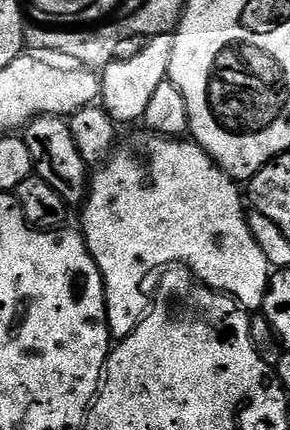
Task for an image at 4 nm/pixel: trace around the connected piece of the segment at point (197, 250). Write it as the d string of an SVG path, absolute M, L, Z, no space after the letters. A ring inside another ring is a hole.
M142 132L135 134L127 143L120 145L115 153L94 171L93 177L89 182L89 189L85 199L83 210L83 226L81 233L87 240L87 247L97 264L97 268L103 277L103 287L107 297L107 327L111 329L111 337L115 340L128 338L135 329L141 324L141 320L149 307L152 305L153 298L147 295L147 277L151 270L158 271L160 268L171 268L174 266L184 266L204 286L212 290L218 290L220 293L228 294L235 299L245 310L249 312L260 311L263 307L264 297L267 295L267 287L270 284L271 267L268 264L268 258L261 251L261 246L257 244L252 230L248 228L247 212L243 210L245 198L239 195L236 179L230 178L219 165L207 155L206 150L194 140L184 140L183 138L169 138L162 134L154 132Z

